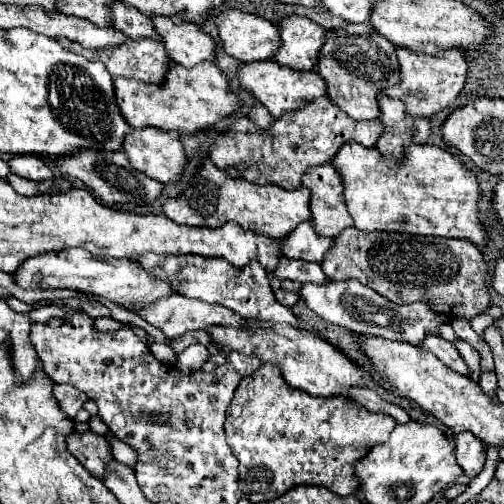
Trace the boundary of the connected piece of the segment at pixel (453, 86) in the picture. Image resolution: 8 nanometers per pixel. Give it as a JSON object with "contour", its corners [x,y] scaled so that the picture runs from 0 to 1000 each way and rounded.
{"contour":[[[788,93],[788,113],[796,125],[796,165],[764,177],[760,185],[772,192],[792,192],[804,200],[808,224],[823,232],[859,232],[863,224],[887,216],[927,157],[927,121],[915,101],[883,101],[883,109],[827,109],[804,93]]]}

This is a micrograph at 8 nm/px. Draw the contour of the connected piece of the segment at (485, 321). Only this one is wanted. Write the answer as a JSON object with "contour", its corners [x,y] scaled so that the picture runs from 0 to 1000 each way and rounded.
{"contour":[[[956,621],[942,627],[933,641],[938,655],[958,669],[962,651],[976,645],[978,639],[980,633],[974,627]]]}

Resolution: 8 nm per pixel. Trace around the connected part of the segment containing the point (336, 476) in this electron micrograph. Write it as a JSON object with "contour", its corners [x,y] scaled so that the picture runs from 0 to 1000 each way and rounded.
{"contour":[[[522,720],[502,744],[486,748],[450,812],[446,859],[462,903],[474,911],[474,958],[482,986],[498,998],[550,990],[585,962],[641,962],[669,982],[704,982],[712,954],[704,942],[704,919],[728,903],[728,895],[760,875],[768,859],[784,851],[784,831],[764,819],[732,819],[724,808],[665,784],[665,788],[621,788],[605,776],[573,768],[558,740],[538,720]]]}

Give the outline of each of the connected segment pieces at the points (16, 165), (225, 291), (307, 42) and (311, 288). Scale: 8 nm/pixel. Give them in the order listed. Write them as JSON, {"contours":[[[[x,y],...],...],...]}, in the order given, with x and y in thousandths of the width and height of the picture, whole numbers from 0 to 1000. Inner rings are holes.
{"contours":[[[[69,308],[22,312],[14,319],[14,327],[18,327],[26,347],[42,347],[54,355],[101,355],[105,351],[101,331],[85,315],[73,315]]],[[[284,506],[284,510],[256,510],[268,522],[280,522],[288,538],[300,538],[308,550],[319,550],[339,565],[339,573],[363,589],[399,593],[407,601],[442,605],[478,629],[502,629],[502,633],[534,633],[546,641],[573,641],[577,649],[593,649],[593,633],[581,625],[577,613],[562,609],[546,597],[542,573],[534,565],[534,550],[514,522],[494,522],[494,530],[470,534],[458,522],[446,522],[446,514],[419,514],[399,506]]],[[[573,34],[558,42],[558,97],[546,121],[585,141],[621,141],[633,97],[645,85],[645,58],[605,34]]],[[[700,554],[677,562],[653,558],[645,569],[605,562],[597,573],[597,589],[605,593],[617,617],[625,617],[653,641],[677,645],[700,661],[752,665],[760,673],[808,677],[815,685],[835,685],[847,665],[871,665],[871,649],[887,641],[883,625],[871,625],[843,601],[812,601],[788,609],[784,601],[756,593],[756,585],[748,585],[736,569],[724,569],[720,562],[708,562]]]]}

